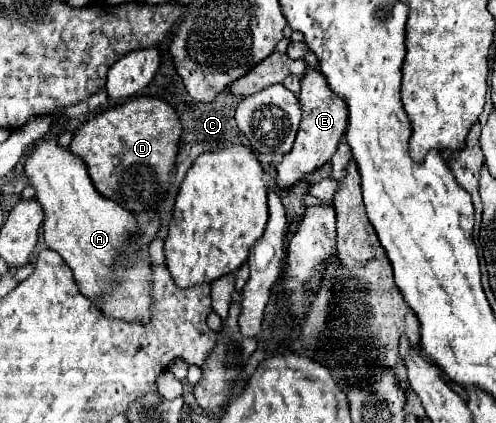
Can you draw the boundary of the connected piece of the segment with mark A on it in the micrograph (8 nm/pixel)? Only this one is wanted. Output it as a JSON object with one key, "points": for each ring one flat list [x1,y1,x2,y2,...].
{"points":[[47,136,33,146,25,158,23,174,35,190,35,200,43,208,43,240,69,264,79,290,87,298,97,300,107,316,137,322,149,320,149,276,153,268,149,252,137,252,129,264,119,264,115,272,117,254,129,250,127,236,137,232,135,216,95,190,85,162,69,152,69,148,63,148,57,136]]}

